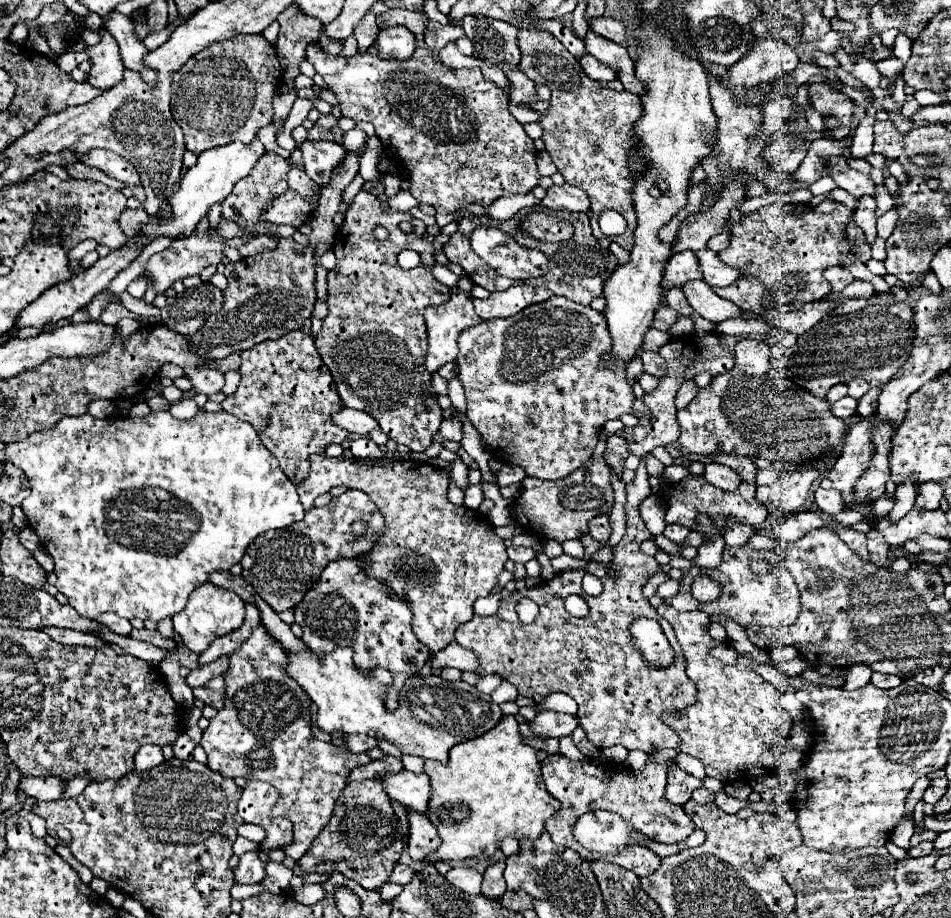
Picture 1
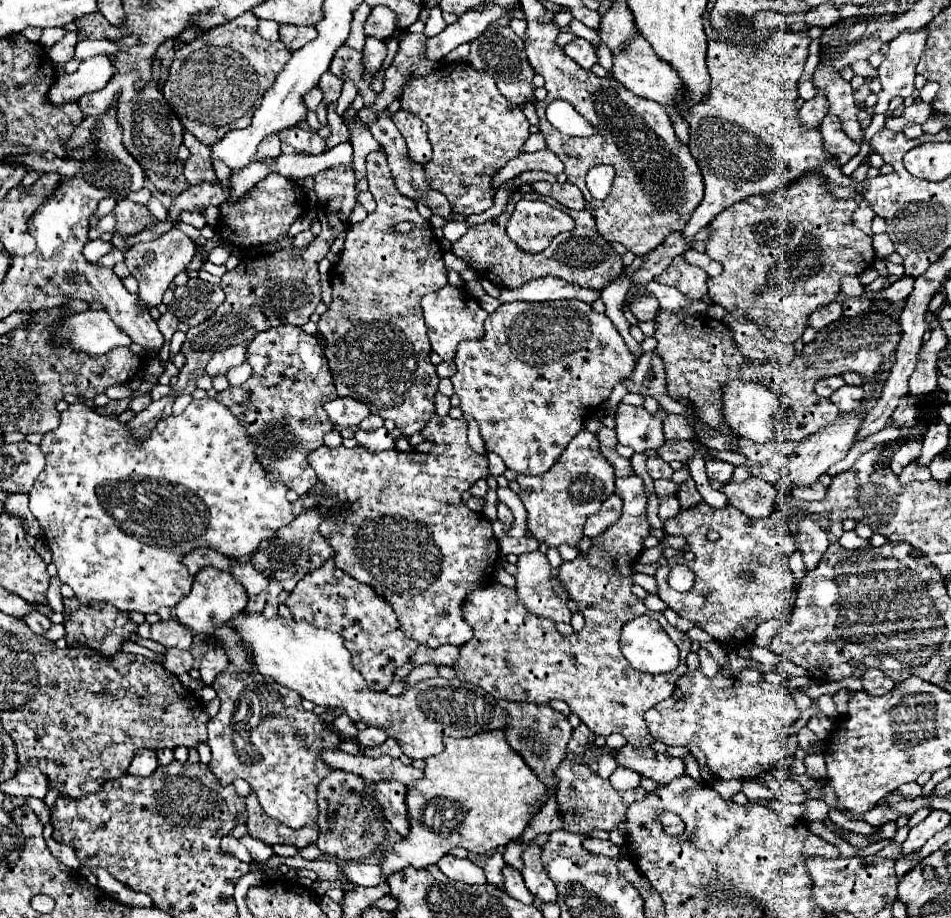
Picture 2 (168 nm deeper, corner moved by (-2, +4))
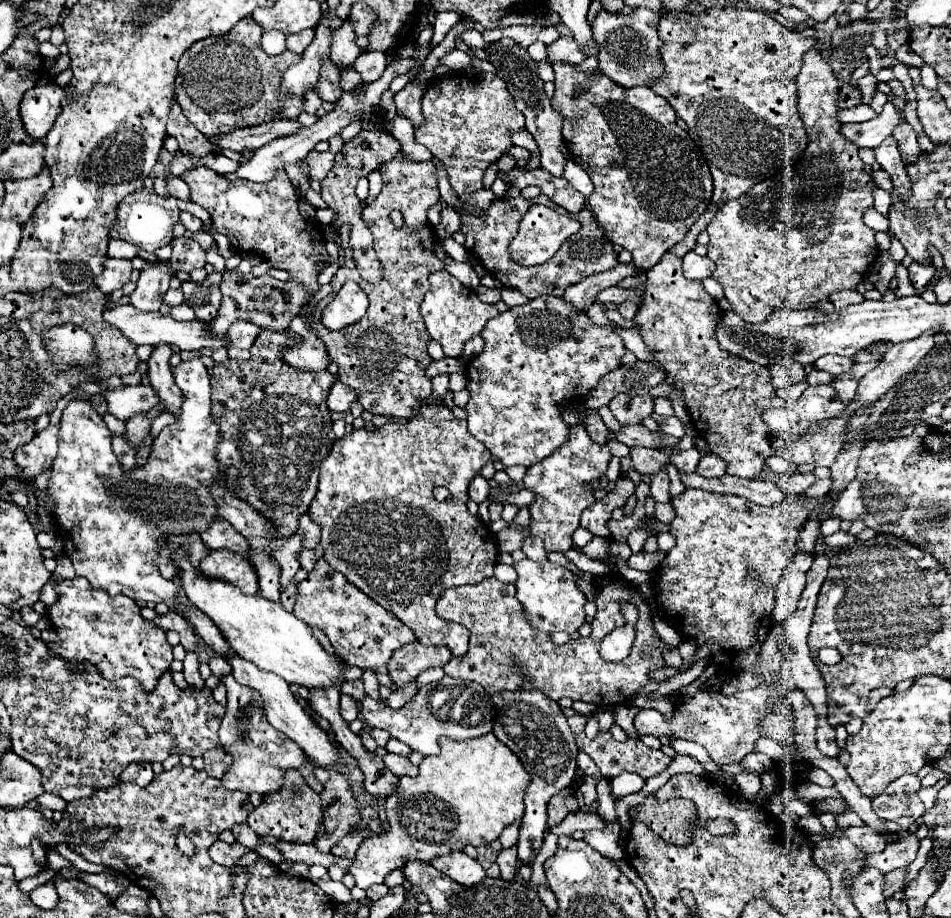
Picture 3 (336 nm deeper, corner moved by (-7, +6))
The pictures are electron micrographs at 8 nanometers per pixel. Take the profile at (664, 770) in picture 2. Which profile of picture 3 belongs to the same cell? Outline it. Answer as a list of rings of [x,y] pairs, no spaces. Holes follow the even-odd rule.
[[[563,708],[563,714],[565,714],[565,718],[567,718],[571,730],[575,732],[575,740],[577,740],[579,750],[585,752],[587,756],[591,756],[591,760],[597,764],[597,768],[601,770],[603,778],[607,778],[607,780],[615,778],[615,776],[621,774],[621,772],[635,772],[635,774],[639,774],[641,778],[651,778],[651,776],[663,772],[663,770],[669,766],[669,762],[671,762],[671,758],[665,756],[661,750],[649,748],[649,746],[645,746],[641,740],[627,738],[625,742],[617,742],[617,740],[611,736],[611,732],[599,732],[593,740],[589,740],[589,738],[585,738],[585,734],[583,734],[587,716],[577,714],[573,708]]]

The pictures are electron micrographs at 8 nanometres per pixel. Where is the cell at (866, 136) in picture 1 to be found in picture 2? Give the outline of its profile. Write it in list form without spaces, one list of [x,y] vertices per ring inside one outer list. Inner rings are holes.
[[[926,30],[902,32],[890,42],[890,50],[878,68],[882,92],[874,106],[874,114],[886,114],[888,104],[894,96],[908,98],[914,92],[914,68],[924,52]]]

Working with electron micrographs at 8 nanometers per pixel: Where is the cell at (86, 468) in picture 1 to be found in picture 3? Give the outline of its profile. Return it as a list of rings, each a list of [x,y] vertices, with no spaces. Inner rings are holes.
[[[195,356],[175,366],[173,378],[185,396],[181,420],[161,430],[149,462],[131,472],[121,470],[111,450],[111,432],[87,400],[71,400],[61,416],[59,454],[47,486],[55,500],[53,516],[77,576],[87,578],[93,588],[101,588],[109,596],[125,594],[143,602],[173,602],[177,582],[165,580],[153,566],[161,536],[205,530],[217,516],[205,482],[219,480],[233,490],[231,484],[237,480],[237,468],[223,470],[215,460],[215,446],[221,438],[211,418],[207,368]]]

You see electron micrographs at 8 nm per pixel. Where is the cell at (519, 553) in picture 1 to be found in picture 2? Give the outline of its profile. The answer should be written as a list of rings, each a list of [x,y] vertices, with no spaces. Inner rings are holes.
[[[506,536],[506,538],[500,540],[500,552],[504,556],[508,556],[508,554],[520,556],[520,554],[534,552],[534,550],[538,550],[538,540],[534,540],[532,536],[524,536],[524,538],[510,538],[510,536]]]

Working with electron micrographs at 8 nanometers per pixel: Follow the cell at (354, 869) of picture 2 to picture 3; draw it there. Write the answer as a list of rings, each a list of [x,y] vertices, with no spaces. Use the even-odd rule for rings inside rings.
[[[277,842],[275,848],[285,856],[285,860],[301,860],[305,862],[307,866],[313,866],[313,864],[321,864],[321,866],[331,866],[333,862],[341,864],[343,868],[349,868],[351,866],[351,860],[349,858],[337,858],[333,854],[323,854],[321,850],[317,850],[313,844],[291,844],[291,842]]]

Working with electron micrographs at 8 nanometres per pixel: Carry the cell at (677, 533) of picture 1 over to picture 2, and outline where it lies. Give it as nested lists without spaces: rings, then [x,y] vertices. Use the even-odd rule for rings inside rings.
[[[662,496],[662,498],[660,498],[658,516],[660,516],[662,520],[670,520],[670,518],[678,516],[678,510],[682,510],[682,508],[680,508],[676,496]]]

